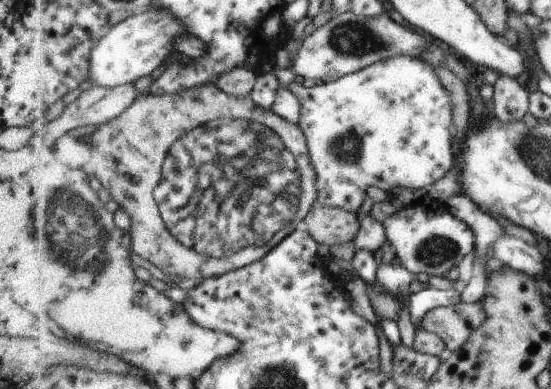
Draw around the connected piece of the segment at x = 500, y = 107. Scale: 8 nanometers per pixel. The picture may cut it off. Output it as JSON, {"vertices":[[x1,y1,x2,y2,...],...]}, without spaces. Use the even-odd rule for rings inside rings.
{"vertices":[[501,73,494,85,494,111,503,123,512,124,523,119,531,111,531,94,516,78]]}

